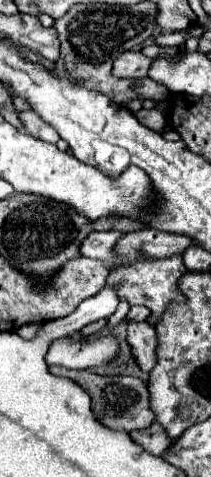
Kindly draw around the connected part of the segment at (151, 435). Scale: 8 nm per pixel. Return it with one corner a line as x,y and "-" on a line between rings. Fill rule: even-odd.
150,425
150,429
146,429
146,431
134,431
134,433
130,433
130,437
134,443
138,443
144,451
148,451
152,455
162,455
162,451
172,443
166,439
166,433
160,431
160,427
156,427
156,425

